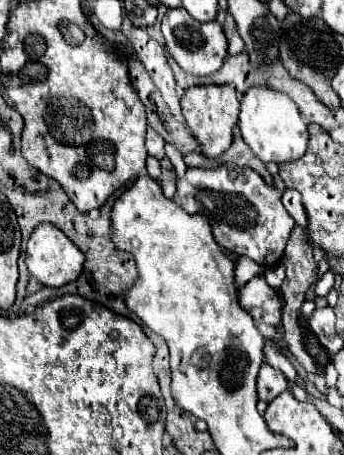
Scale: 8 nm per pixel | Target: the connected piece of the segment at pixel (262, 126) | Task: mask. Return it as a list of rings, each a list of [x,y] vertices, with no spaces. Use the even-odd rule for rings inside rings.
[[[250,88],[240,98],[240,132],[250,150],[264,162],[288,162],[304,156],[308,148],[308,126],[300,116],[298,106],[282,92],[270,88]]]

